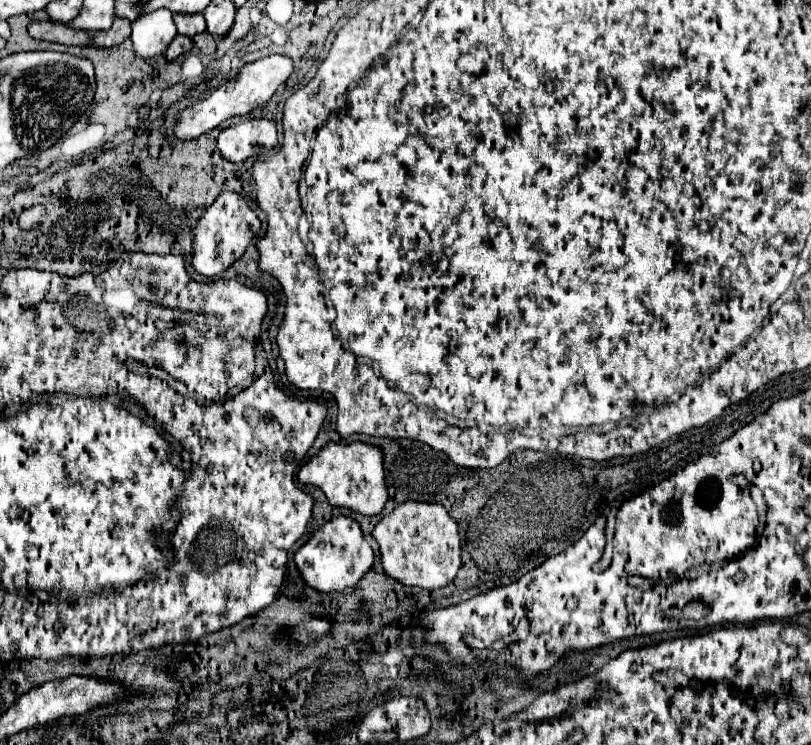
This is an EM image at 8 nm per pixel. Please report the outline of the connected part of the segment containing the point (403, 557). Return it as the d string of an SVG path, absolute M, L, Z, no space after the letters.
M403 502L391 514L383 516L371 534L379 544L383 570L405 586L443 588L461 568L461 538L457 522L437 502Z

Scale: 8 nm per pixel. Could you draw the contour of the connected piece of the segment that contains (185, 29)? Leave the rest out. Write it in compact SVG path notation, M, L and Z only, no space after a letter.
M175 14L175 26L179 34L193 38L195 34L205 32L205 18L203 14Z

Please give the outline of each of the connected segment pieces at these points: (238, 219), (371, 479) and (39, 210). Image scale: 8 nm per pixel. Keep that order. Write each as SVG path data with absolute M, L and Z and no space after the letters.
M223 190L215 202L205 208L201 218L197 220L193 228L193 258L191 266L203 274L203 276L217 276L223 270L227 270L243 252L245 248L253 242L261 226L261 220L257 214L249 208L247 200L231 190Z
M329 442L315 458L301 466L297 474L299 482L313 484L323 490L331 506L351 508L365 516L381 514L385 502L389 500L385 480L383 480L383 452L377 446L351 442L351 444L335 444Z
M33 206L29 210L25 210L21 216L19 216L19 226L23 230L33 230L35 226L41 224L43 218L43 206Z

